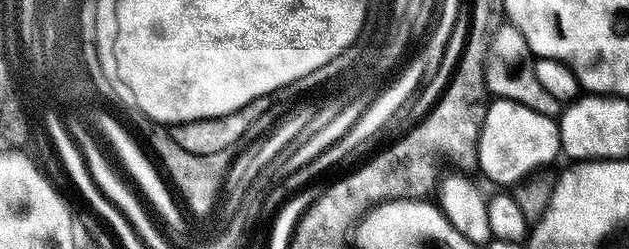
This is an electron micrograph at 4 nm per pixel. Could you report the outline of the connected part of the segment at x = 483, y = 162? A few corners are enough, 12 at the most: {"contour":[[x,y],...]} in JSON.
{"contour":[[495,98],[477,167],[514,187],[560,154],[559,124]]}

